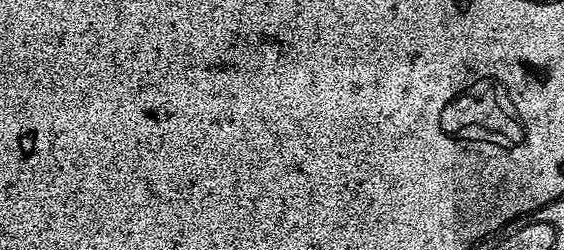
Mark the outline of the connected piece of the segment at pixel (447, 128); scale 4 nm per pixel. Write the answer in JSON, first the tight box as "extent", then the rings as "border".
{"extent":[437,73,529,149],"border":[[[490,73],[477,75],[471,86],[458,88],[438,112],[437,137],[468,145],[477,143],[490,149],[515,149],[529,141],[529,128],[523,116],[510,101],[510,94],[502,82]]]}

